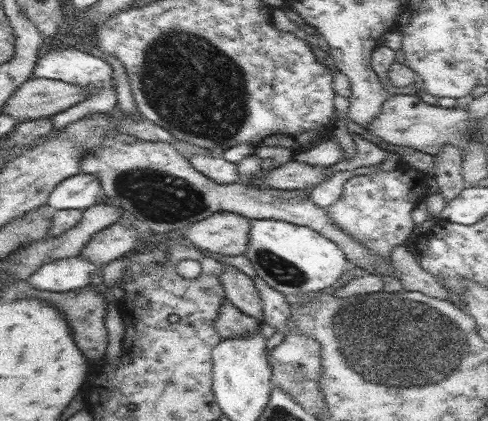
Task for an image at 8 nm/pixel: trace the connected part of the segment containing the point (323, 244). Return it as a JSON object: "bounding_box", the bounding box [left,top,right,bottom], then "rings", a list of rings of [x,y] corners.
{"bounding_box":[244,220,349,300],"rings":[[[250,220],[248,244],[244,256],[255,268],[257,277],[270,288],[284,294],[290,300],[307,299],[313,294],[332,286],[349,269],[349,260],[343,252],[327,238],[320,236],[317,231],[283,220]]]}

